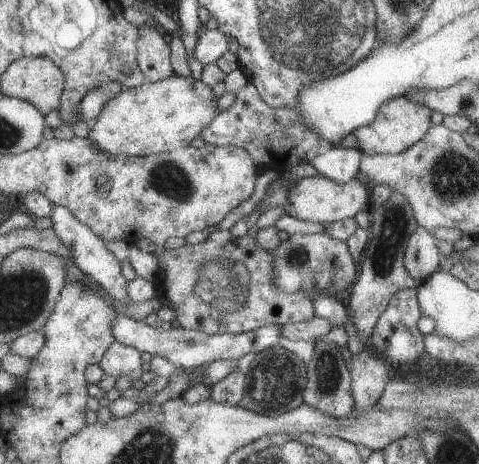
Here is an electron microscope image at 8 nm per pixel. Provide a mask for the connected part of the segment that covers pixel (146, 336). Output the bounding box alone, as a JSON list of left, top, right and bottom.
[111,314,281,370]

